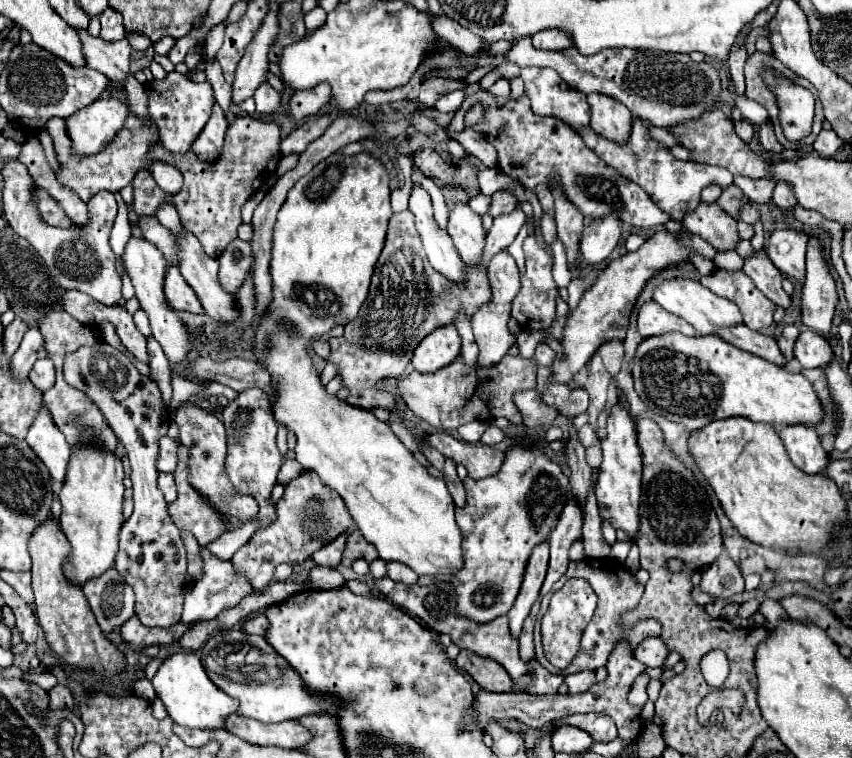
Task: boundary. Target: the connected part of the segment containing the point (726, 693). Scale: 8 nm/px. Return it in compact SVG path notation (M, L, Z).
M720 689L714 691L710 695L706 695L697 707L696 714L702 725L708 725L710 715L714 709L722 709L722 707L730 707L734 709L734 713L740 711L744 703L744 695L738 689Z

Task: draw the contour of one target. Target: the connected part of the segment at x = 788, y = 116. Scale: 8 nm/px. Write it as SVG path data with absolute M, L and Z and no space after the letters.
M766 67L762 73L766 87L774 93L778 111L780 111L780 125L788 141L798 143L812 131L814 119L814 95L796 85L792 79L784 77L782 73Z

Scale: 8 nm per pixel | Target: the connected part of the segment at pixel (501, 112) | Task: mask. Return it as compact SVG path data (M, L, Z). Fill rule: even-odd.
M476 91L474 95L468 95L460 105L460 109L454 113L452 121L448 123L450 131L464 129L464 113L476 101L484 101L488 105L488 117L482 123L474 125L474 131L478 131L490 145L496 147L498 169L504 171L508 177L516 179L524 189L536 191L536 185L540 183L550 185L550 177L558 175L562 191L566 193L568 201L584 217L598 219L614 213L622 223L634 227L664 225L670 219L664 211L660 211L652 203L652 199L642 187L624 179L620 173L614 175L614 169L608 169L602 163L602 159L584 145L582 137L568 123L556 117L534 115L530 109L528 93L524 93L518 99L508 99L504 107L496 107L496 97L490 91Z

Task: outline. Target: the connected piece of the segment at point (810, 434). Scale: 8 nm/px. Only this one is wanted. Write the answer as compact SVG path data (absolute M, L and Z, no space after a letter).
M782 425L778 435L796 467L806 473L820 473L828 465L828 453L822 449L816 431L808 425Z

